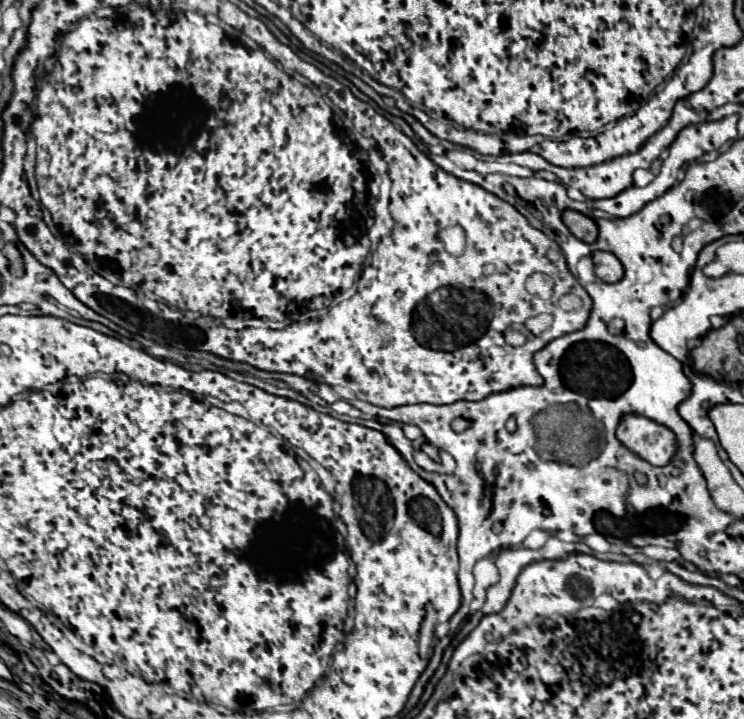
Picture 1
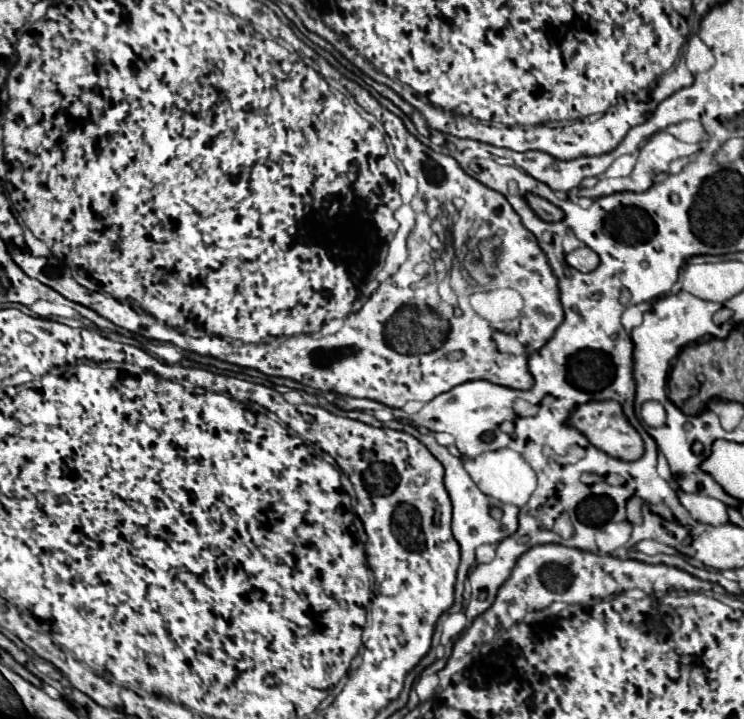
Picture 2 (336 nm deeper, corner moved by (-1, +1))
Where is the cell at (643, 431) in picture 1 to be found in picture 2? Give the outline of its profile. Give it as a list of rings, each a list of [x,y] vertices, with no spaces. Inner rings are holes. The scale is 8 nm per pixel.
[[[605,400],[605,402],[587,402],[587,404],[581,404],[573,410],[573,416],[569,418],[569,424],[575,426],[581,434],[587,436],[587,440],[597,446],[599,450],[607,452],[609,456],[613,458],[619,458],[619,460],[639,460],[643,456],[643,440],[639,436],[639,432],[629,424],[627,416],[623,414],[623,408],[619,406],[619,402],[613,402],[613,400]]]

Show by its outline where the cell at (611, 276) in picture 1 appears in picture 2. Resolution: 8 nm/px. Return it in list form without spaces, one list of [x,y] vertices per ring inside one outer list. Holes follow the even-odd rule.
[[[579,248],[565,256],[567,264],[579,272],[593,272],[599,266],[599,254],[595,254],[591,248]]]

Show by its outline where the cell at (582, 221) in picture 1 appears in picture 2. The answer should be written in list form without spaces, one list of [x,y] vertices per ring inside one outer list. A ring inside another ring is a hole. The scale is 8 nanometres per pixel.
[[[527,194],[527,202],[531,206],[531,210],[545,222],[561,222],[565,218],[563,210],[559,210],[555,204],[551,204],[545,198],[539,198],[535,194]]]

